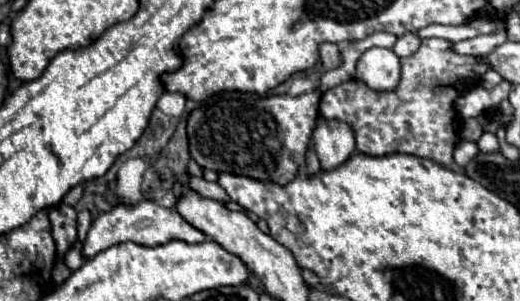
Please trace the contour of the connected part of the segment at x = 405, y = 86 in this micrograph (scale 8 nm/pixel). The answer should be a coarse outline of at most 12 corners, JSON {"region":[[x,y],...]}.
{"region":[[444,38],[400,58],[396,90],[356,78],[322,94],[360,154],[444,168],[454,100],[490,70]]}

